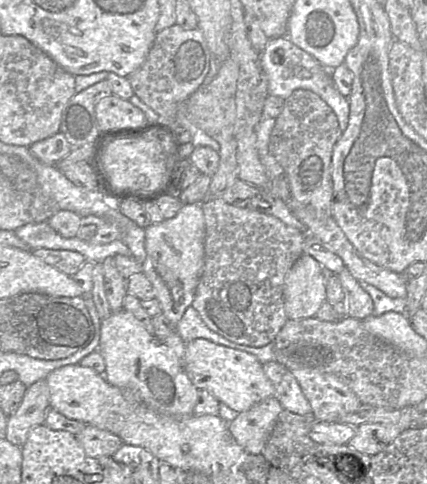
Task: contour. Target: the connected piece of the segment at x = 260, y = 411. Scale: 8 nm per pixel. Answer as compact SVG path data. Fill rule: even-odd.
M267 398L238 413L228 424L229 434L246 453L261 454L282 410L276 398Z

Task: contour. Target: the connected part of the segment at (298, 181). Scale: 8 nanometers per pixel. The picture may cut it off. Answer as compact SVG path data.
M298 89L284 100L281 113L272 119L275 121L270 133L268 152L283 169L292 197L303 205L331 214L333 193L331 159L334 145L342 134L336 114L316 93Z

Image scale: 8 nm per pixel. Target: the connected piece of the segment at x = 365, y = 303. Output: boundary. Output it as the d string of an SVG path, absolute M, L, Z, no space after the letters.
M345 267L337 276L345 296L347 317L363 320L372 315L374 309L372 298L362 289L349 270Z

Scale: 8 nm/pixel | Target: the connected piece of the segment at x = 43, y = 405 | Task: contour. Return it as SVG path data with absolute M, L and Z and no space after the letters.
M45 380L35 382L27 387L17 409L8 417L5 439L21 447L28 432L35 426L43 424L50 405L50 391Z

